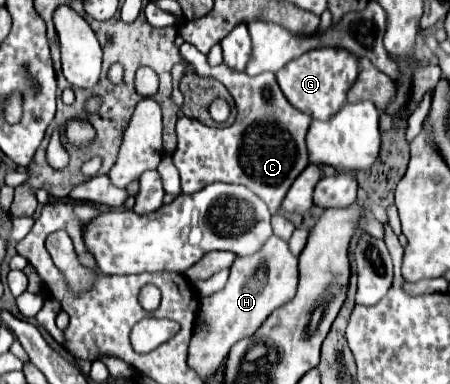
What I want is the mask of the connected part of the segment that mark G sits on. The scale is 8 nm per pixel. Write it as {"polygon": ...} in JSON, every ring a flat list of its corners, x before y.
{"polygon":[[333,46,315,48,287,62,287,66,283,66,277,72,279,86,291,106,309,114,313,120,327,120,333,114,337,114,337,110,345,104,347,92,359,74,357,62,359,60,343,48,333,48]]}

